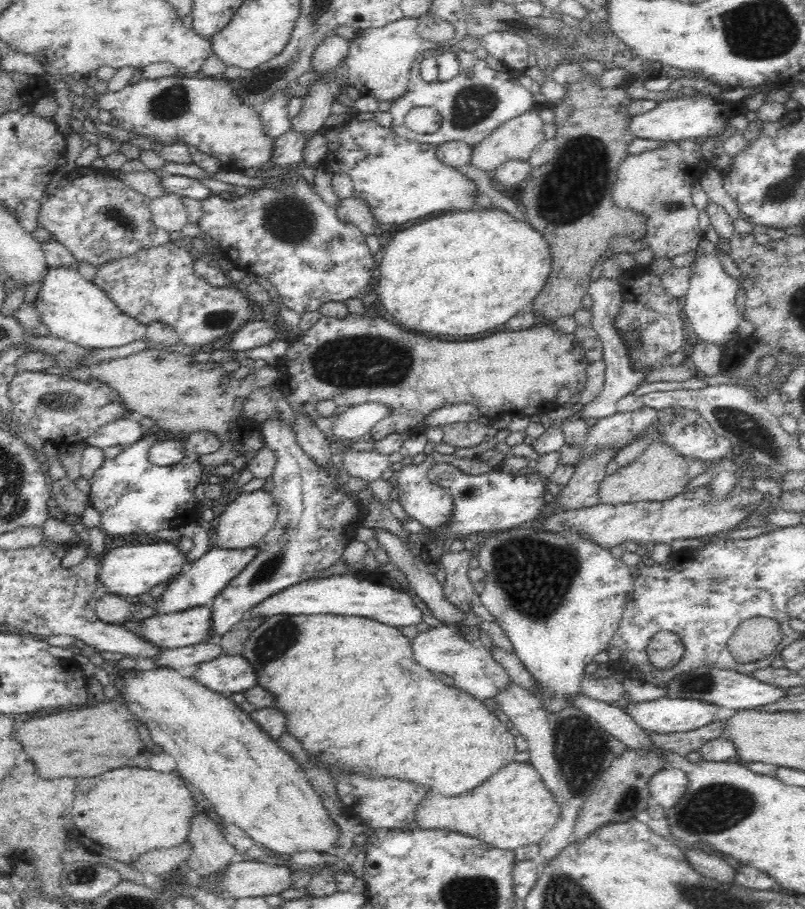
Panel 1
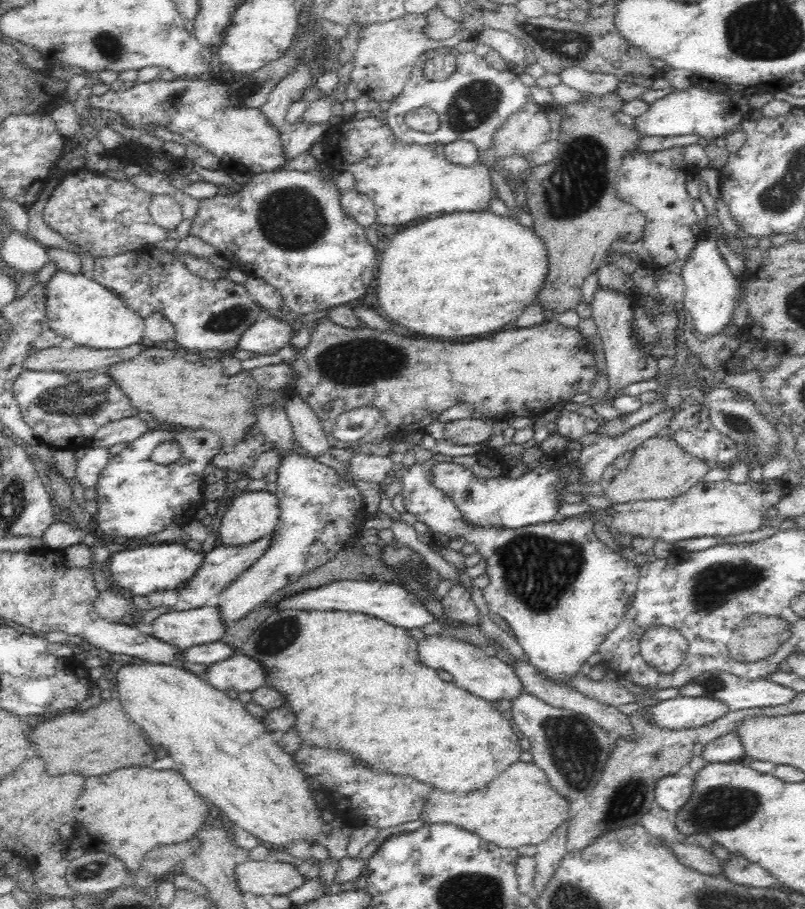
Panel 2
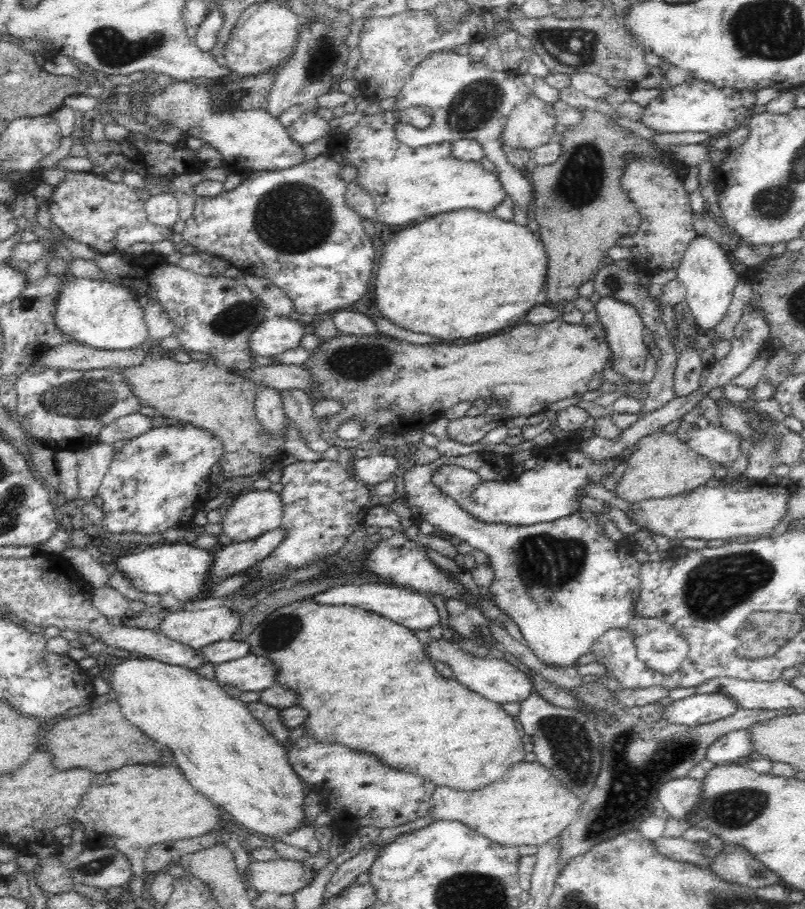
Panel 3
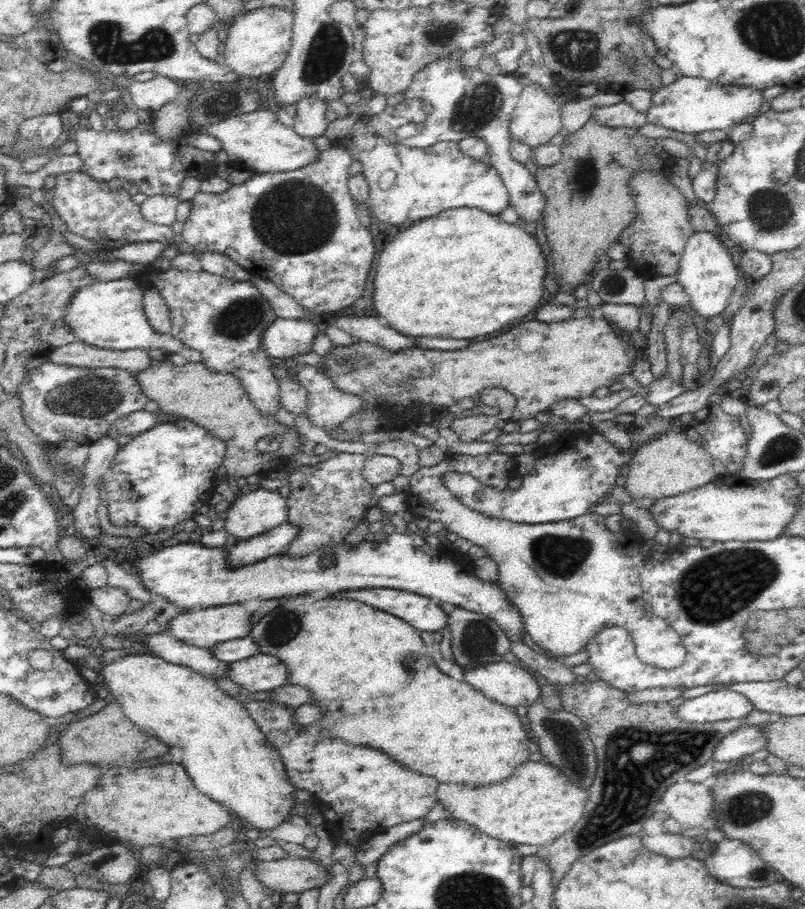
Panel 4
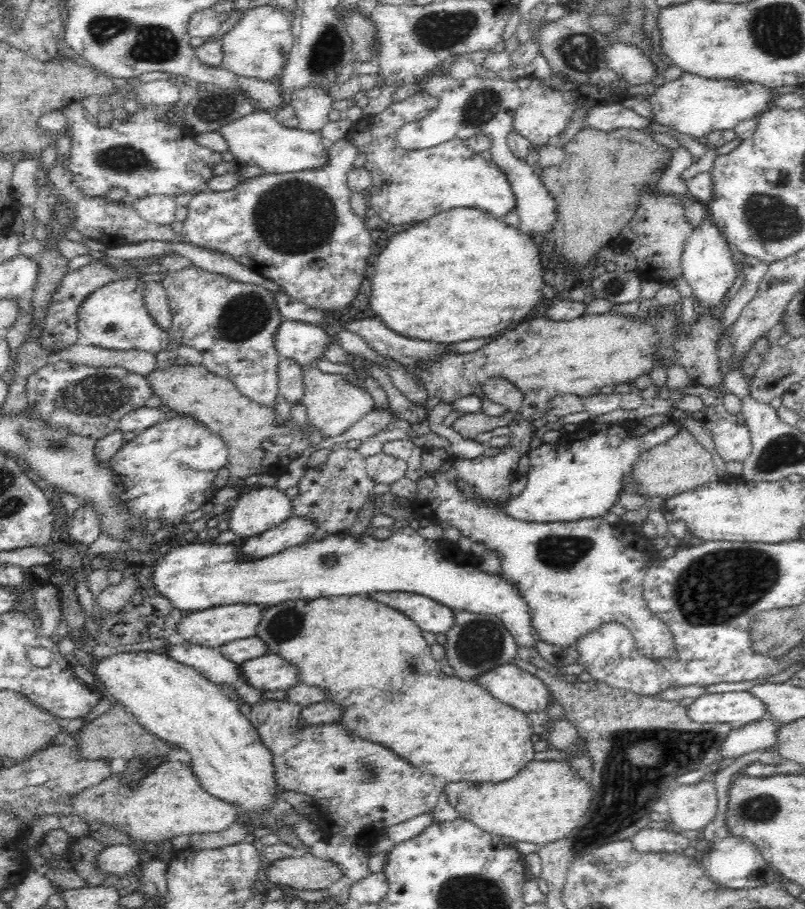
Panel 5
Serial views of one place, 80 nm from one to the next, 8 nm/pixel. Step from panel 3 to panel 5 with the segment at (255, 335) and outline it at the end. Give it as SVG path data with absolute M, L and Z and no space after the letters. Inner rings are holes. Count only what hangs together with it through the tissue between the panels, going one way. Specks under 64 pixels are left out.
M283 320L275 332L275 349L281 358L296 360L301 365L316 366L316 360L323 358L328 343L334 343L334 338L322 327L302 321Z

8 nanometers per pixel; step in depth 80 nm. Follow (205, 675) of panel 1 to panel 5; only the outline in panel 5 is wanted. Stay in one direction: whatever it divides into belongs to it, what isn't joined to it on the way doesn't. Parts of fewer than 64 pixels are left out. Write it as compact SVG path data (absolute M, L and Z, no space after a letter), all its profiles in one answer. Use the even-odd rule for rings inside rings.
M272 653L239 664L244 680L260 690L287 690L298 682L297 668Z

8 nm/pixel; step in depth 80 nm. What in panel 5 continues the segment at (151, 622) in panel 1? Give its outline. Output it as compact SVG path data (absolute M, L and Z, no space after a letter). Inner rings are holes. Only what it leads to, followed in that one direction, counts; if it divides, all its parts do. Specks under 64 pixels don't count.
M230 604L218 606L189 612L188 616L184 616L182 620L178 621L176 631L189 644L216 649L232 642L232 640L255 636L263 614L264 608L260 605Z

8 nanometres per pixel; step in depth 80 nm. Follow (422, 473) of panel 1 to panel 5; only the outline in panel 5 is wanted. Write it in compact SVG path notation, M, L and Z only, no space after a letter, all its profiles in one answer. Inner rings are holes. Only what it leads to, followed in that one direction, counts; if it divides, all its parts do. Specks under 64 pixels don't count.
M518 419L510 422L510 442L506 444L509 447L495 456L480 455L471 459L449 457L435 470L426 470L425 475L416 481L418 486L416 498L411 503L412 510L426 518L436 518L437 522L449 522L451 528L461 532L461 536L470 538L472 542L480 542L487 550L499 554L502 577L520 590L522 599L530 609L531 623L540 641L560 648L572 647L582 636L596 631L600 625L615 622L623 624L633 635L642 656L654 660L676 658L677 646L670 627L649 611L643 598L641 585L645 573L652 564L651 560L659 556L653 548L653 540L644 535L641 525L612 525L602 517L572 522L532 522L516 520L501 508L501 504L510 498L510 483L519 474L518 460L530 452L530 442L536 437L536 429L530 423ZM456 479L468 481L472 487L471 497L457 488Z

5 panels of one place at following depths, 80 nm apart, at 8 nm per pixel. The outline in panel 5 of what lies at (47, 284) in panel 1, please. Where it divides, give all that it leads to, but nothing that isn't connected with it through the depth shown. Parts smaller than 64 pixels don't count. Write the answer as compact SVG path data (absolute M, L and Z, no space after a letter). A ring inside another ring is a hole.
M136 277L109 282L89 294L77 312L76 326L86 344L108 350L141 350L156 354L174 346L169 331L162 330L149 315L145 303L146 283Z

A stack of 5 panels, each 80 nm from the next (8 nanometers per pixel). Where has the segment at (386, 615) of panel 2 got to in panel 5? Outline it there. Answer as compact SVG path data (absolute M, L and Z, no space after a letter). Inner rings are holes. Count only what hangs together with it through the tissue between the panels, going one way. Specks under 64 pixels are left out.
M372 592L368 598L409 616L422 631L447 634L453 625L452 610L412 592Z

